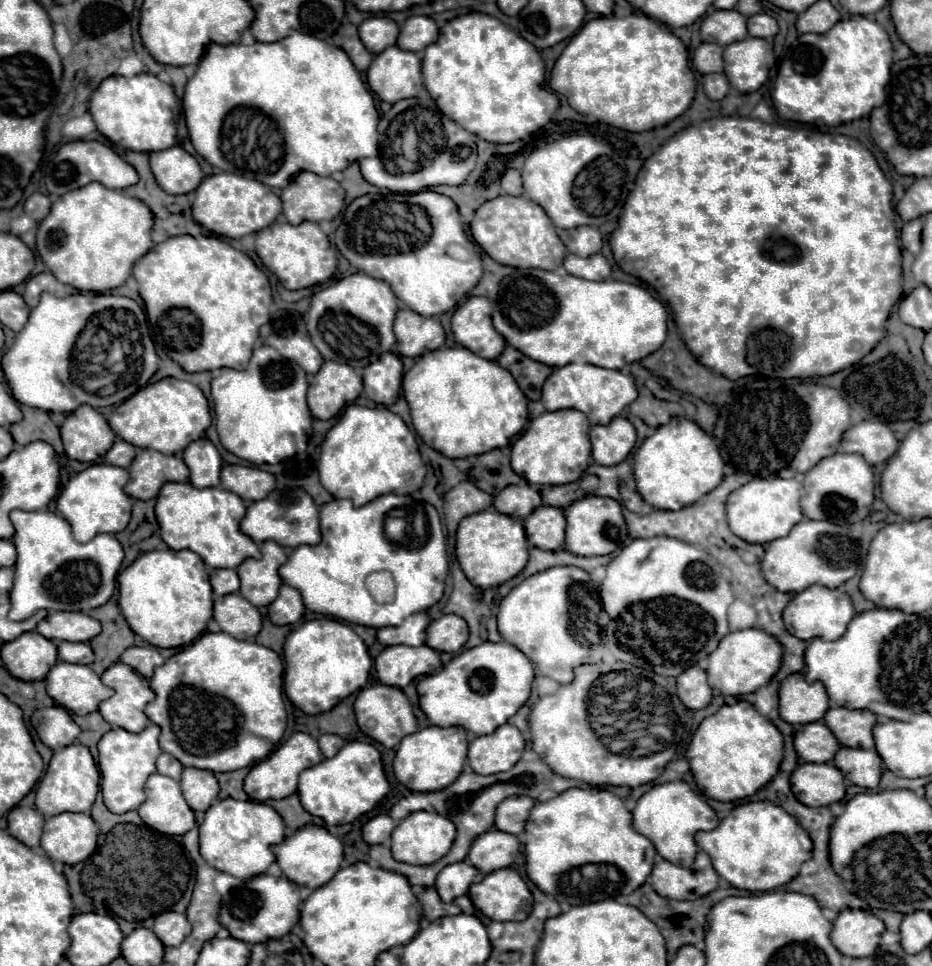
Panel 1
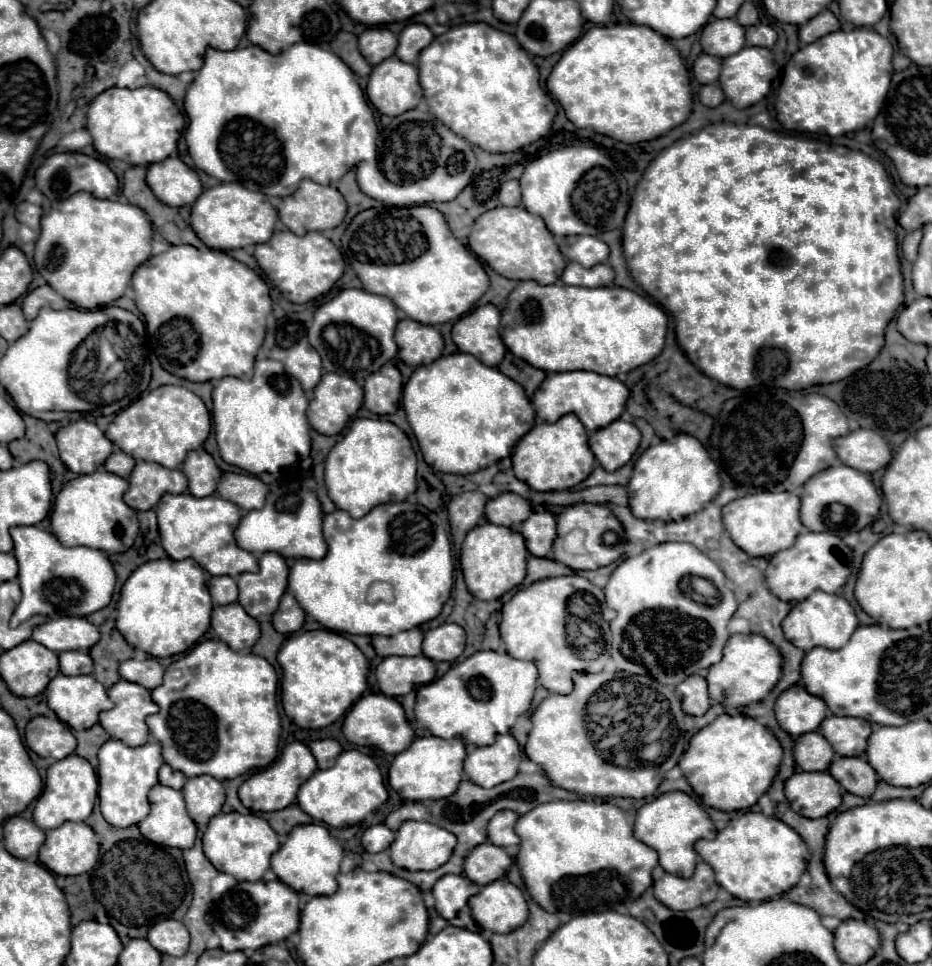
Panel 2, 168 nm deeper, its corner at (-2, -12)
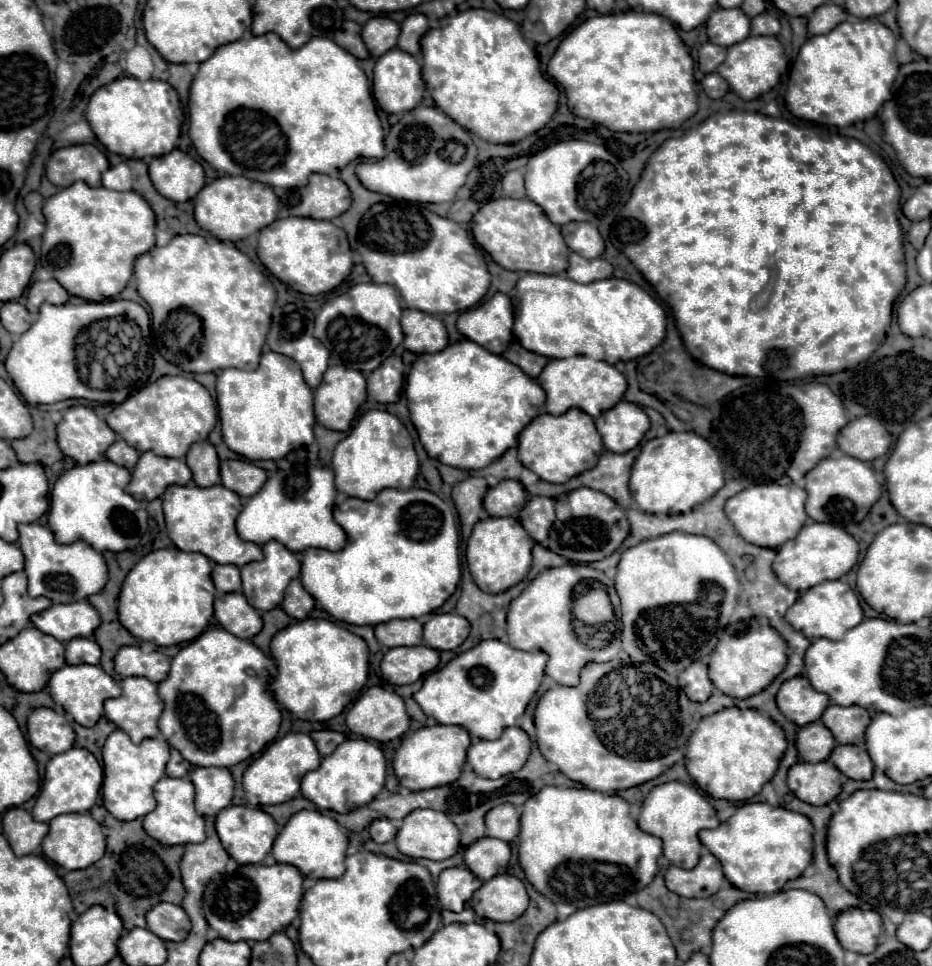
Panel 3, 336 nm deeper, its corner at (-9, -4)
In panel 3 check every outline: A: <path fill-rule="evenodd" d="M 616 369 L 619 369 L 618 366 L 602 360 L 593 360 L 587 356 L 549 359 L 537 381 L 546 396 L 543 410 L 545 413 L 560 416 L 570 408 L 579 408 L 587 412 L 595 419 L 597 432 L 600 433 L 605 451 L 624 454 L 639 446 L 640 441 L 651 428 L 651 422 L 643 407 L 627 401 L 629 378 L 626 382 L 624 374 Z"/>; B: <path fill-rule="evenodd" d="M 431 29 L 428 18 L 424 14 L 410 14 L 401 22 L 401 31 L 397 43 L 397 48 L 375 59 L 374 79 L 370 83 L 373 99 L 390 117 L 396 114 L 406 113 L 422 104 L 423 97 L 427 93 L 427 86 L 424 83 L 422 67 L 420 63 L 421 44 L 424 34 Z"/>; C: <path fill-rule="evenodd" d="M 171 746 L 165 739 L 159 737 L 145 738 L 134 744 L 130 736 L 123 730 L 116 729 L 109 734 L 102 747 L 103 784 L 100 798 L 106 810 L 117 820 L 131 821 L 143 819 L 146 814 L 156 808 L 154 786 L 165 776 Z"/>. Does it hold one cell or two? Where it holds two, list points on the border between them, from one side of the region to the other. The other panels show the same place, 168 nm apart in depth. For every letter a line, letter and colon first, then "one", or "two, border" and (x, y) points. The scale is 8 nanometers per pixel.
A: two, border (625, 398), (613, 407), (605, 410), (595, 419)
B: two, border (397, 47), (408, 52), (419, 58)
C: one

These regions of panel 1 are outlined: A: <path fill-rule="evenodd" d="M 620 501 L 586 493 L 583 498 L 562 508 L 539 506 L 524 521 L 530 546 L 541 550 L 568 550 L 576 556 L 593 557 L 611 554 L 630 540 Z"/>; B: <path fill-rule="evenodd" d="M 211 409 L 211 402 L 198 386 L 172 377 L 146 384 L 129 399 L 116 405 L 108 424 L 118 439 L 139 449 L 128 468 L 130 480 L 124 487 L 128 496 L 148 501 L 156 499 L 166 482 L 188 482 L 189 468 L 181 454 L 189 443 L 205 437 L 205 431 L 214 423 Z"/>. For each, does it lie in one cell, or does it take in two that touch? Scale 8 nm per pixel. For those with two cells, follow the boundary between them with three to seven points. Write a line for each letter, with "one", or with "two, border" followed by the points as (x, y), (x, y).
A: two, border (564, 509), (564, 529), (564, 548)
B: two, border (139, 450), (141, 448), (148, 448), (168, 454), (180, 455)

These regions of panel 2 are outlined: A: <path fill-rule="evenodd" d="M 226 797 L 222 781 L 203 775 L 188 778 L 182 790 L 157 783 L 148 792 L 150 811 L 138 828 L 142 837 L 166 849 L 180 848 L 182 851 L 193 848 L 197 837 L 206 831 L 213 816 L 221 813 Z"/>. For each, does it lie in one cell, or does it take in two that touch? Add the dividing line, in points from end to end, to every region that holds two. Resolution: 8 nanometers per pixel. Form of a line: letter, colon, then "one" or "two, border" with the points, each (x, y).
A: two, border (180, 790), (184, 799), (185, 809), (197, 827), (199, 834)

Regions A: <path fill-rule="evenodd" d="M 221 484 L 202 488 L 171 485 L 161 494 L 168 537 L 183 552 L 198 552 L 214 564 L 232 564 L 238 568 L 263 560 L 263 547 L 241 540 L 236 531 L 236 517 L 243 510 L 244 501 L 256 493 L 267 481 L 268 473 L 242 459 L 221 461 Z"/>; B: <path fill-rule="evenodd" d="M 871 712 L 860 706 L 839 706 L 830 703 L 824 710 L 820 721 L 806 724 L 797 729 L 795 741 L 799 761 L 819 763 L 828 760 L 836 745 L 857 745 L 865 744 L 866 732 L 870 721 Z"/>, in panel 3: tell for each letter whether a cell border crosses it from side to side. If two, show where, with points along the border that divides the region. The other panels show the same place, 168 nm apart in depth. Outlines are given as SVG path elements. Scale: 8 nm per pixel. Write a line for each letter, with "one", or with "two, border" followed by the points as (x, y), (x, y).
A: two, border (221, 485), (231, 489), (244, 500)
B: two, border (820, 721), (831, 733), (837, 744)

